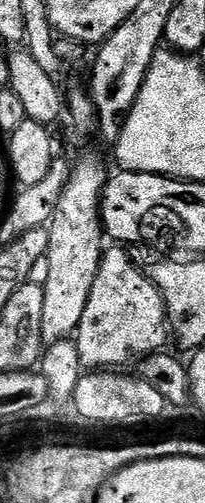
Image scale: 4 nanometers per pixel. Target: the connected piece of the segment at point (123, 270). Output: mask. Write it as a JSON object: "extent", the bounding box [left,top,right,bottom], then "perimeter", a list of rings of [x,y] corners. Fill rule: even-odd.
{"extent":[75,247,171,371],"perimeter":[[[125,247],[106,248],[101,254],[95,283],[91,283],[91,295],[87,308],[75,334],[77,350],[82,366],[89,371],[105,371],[110,367],[125,367],[128,361],[162,352],[171,341],[169,318],[165,315],[163,295],[135,267]]]}

